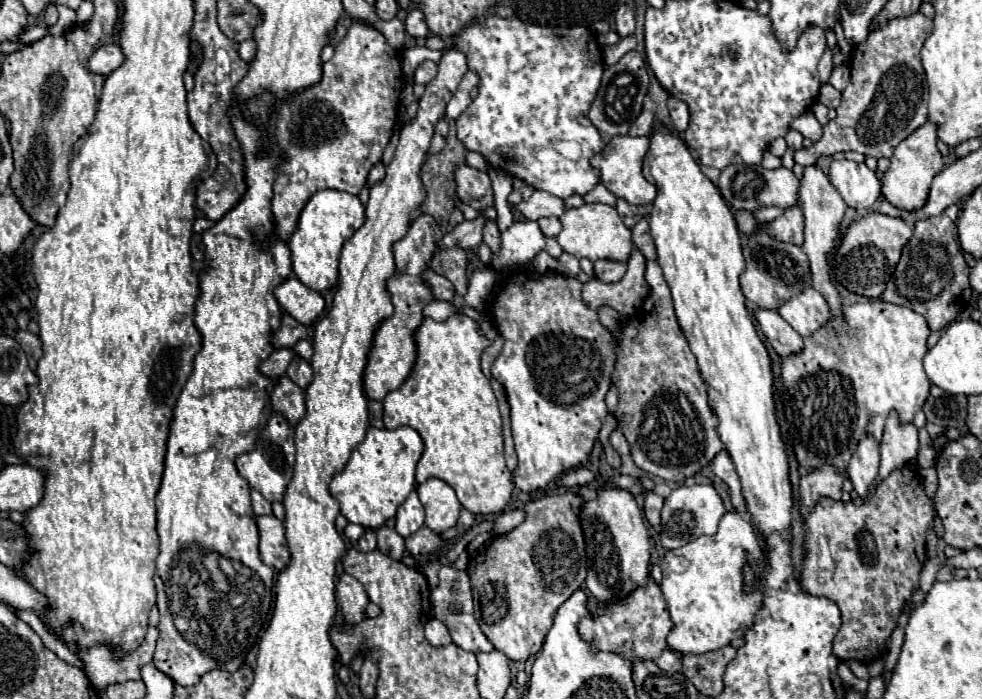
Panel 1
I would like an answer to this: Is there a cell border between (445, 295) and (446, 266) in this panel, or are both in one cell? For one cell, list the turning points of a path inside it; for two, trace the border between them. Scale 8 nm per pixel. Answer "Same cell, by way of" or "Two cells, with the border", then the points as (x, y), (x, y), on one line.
Two cells, with the border (429, 268), (432, 268), (433, 272), (436, 272), (438, 275), (441, 275), (442, 277), (449, 279), (453, 283), (453, 288), (456, 288), (457, 294)

